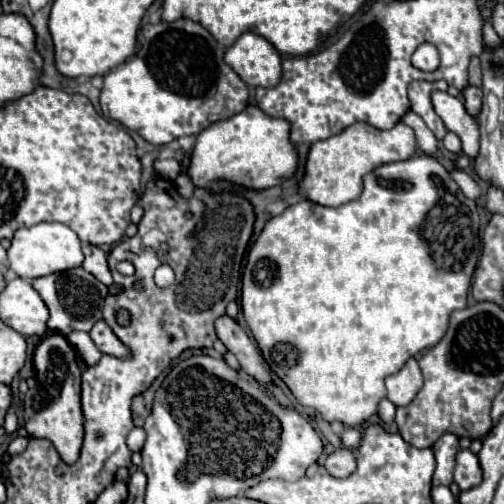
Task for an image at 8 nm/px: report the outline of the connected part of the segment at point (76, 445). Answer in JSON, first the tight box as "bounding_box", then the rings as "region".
{"bounding_box":[23,334,83,464],"region":[[[51,334],[41,340],[33,356],[37,388],[33,396],[25,398],[23,420],[31,438],[49,440],[65,464],[79,458],[83,442],[83,414],[81,414],[81,366],[73,346],[63,334]]]}

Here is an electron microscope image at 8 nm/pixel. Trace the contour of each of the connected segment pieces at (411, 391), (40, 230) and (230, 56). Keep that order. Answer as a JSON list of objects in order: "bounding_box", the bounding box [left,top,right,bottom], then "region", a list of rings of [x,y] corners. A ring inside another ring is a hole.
[{"bounding_box":[385,358,423,406],"region":[[[409,358],[407,364],[397,374],[385,380],[385,386],[387,386],[387,398],[395,406],[407,406],[423,386],[423,374],[417,360]]]},{"bounding_box":[7,222,83,280],"region":[[[49,222],[35,224],[31,228],[21,228],[15,232],[11,246],[7,250],[7,260],[9,260],[9,270],[13,270],[19,278],[33,280],[39,276],[49,276],[53,272],[63,272],[81,266],[83,262],[81,240],[65,224],[49,224]]]},{"bounding_box":[223,32,281,88],"region":[[[253,32],[241,34],[223,58],[249,88],[269,88],[281,78],[279,52],[265,38]]]}]

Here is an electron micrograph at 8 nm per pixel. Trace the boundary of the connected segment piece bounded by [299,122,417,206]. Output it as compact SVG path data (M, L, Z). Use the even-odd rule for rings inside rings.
M355 122L343 128L339 134L311 144L299 190L305 192L309 202L317 202L319 206L341 206L353 198L359 198L365 174L381 164L407 160L415 154L415 150L415 134L403 122L391 130L377 130L365 122Z

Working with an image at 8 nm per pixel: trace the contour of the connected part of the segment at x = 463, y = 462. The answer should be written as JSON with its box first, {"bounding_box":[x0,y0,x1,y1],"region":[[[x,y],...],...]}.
{"bounding_box":[453,450,481,490],"region":[[[459,450],[455,456],[455,472],[453,480],[459,484],[461,490],[473,488],[481,482],[481,466],[477,456],[471,450]]]}

